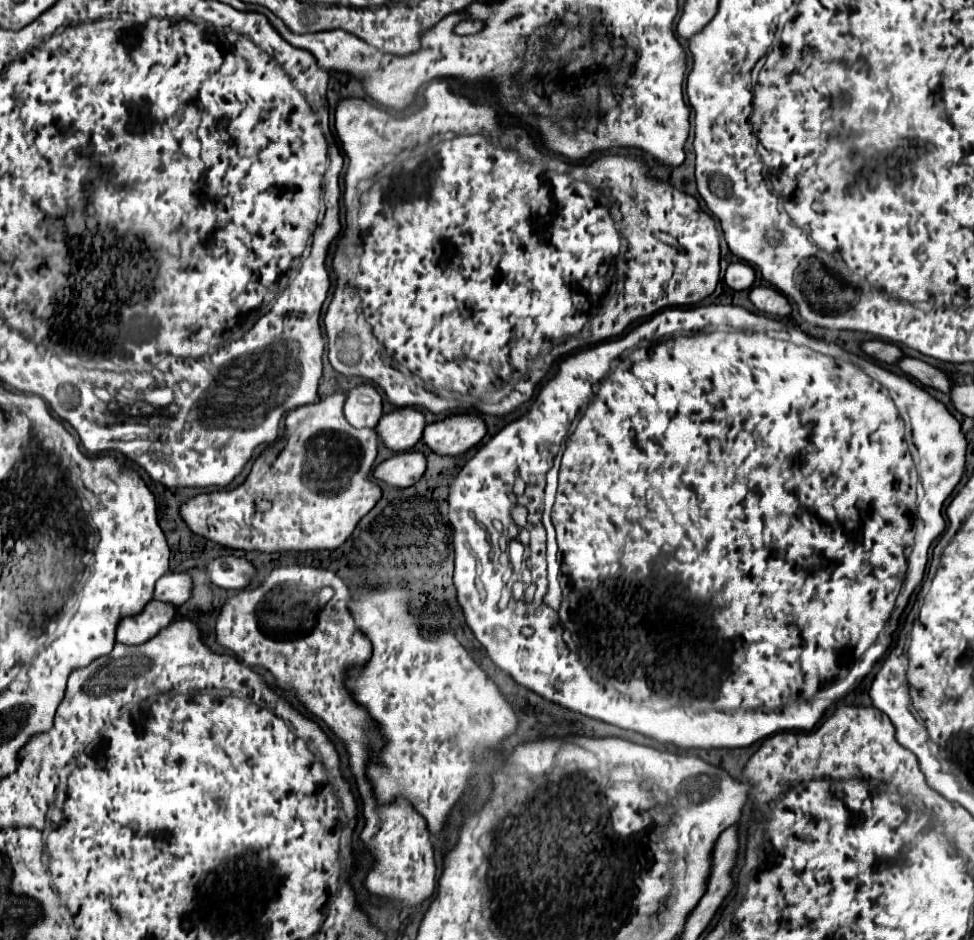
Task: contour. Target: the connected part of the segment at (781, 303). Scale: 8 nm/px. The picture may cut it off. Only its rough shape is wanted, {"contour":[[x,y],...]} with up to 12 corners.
{"contour":[[753,288],[749,298],[769,316],[791,314],[789,300],[775,288]]}

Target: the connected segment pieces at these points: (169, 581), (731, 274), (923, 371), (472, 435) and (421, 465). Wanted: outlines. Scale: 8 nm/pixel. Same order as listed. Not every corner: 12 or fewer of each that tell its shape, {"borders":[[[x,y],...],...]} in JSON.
{"borders":[[[165,574],[155,600],[181,606],[193,592],[191,576]],[[729,264],[725,282],[733,290],[747,290],[755,282],[753,266]],[[923,360],[897,362],[923,386],[951,392],[951,378]],[[453,414],[425,426],[437,454],[459,456],[481,442],[477,414]],[[401,452],[381,462],[373,476],[407,488],[423,476],[423,452]]]}

